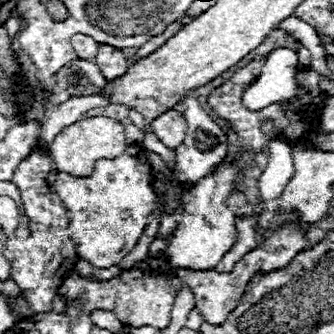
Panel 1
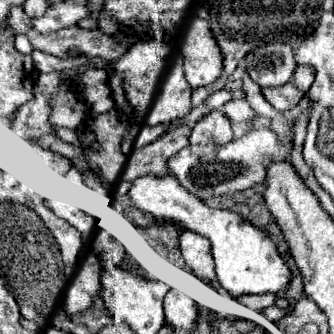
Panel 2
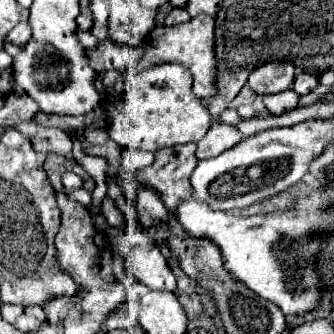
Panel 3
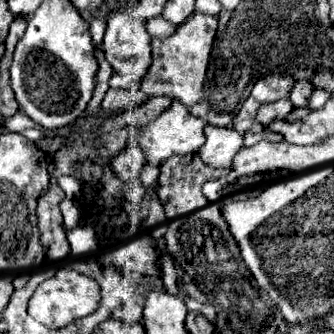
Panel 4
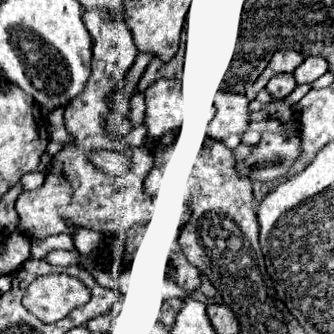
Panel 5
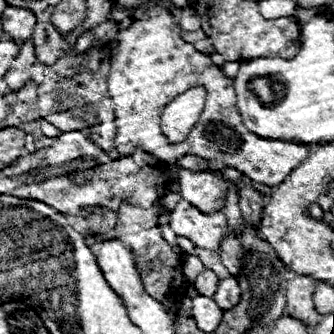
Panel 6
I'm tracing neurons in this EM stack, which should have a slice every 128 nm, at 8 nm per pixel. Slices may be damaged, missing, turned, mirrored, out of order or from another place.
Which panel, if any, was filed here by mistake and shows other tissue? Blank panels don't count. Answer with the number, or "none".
none

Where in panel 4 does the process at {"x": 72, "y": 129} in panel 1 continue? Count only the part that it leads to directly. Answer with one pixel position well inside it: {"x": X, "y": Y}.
{"x": 179, "y": 65}

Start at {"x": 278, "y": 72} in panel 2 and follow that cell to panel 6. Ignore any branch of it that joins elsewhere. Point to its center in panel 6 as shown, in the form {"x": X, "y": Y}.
{"x": 226, "y": 294}

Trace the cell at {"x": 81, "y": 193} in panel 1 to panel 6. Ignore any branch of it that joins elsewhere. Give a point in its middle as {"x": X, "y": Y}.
{"x": 206, "y": 192}

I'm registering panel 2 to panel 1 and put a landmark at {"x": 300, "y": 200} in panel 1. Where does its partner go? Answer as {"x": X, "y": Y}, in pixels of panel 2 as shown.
{"x": 113, "y": 279}

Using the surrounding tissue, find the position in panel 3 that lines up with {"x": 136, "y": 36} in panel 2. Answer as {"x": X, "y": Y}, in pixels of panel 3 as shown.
{"x": 108, "y": 40}

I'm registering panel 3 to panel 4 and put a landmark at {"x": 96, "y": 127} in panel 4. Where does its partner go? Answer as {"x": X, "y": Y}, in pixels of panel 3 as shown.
{"x": 94, "y": 119}

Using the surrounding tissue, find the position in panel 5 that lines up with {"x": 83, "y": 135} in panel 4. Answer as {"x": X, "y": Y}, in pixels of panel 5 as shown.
{"x": 77, "y": 109}

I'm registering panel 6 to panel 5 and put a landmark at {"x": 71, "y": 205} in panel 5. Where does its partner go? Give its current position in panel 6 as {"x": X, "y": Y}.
{"x": 148, "y": 66}

